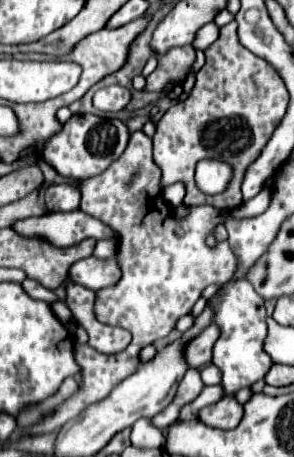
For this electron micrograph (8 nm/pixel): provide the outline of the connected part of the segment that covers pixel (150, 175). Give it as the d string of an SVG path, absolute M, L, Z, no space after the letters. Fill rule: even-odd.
M136 131L130 135L128 147L118 161L114 161L102 175L84 179L80 183L80 209L116 229L122 241L122 279L114 287L106 287L96 293L98 299L94 311L98 315L98 321L130 331L132 341L124 351L116 355L104 355L88 344L76 344L74 353L78 365L82 367L82 385L78 393L74 393L74 397L70 397L48 419L28 429L34 435L58 431L66 421L74 419L88 405L106 399L118 383L122 383L138 369L140 351L146 345L166 337L174 329L176 321L192 311L194 303L210 283L222 285L234 273L236 259L228 243L218 243L214 249L206 245L206 237L214 231L214 225L210 221L214 207L192 207L190 215L184 221L178 221L170 215L168 205L160 199L162 193L158 189L158 181L160 171L152 161L152 139L142 131Z

